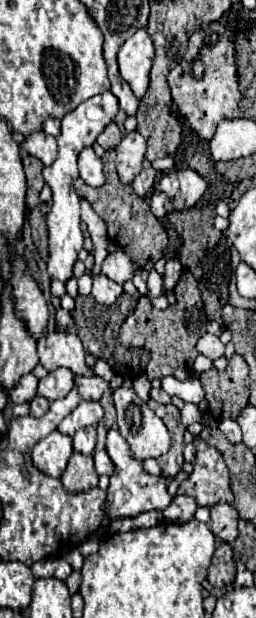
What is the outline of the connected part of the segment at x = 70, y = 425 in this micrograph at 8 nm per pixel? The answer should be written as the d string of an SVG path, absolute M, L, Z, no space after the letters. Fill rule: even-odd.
M81 401L61 423L59 423L59 431L67 433L67 435L75 435L77 429L81 427L89 427L89 425L97 425L103 419L103 409L97 401Z

